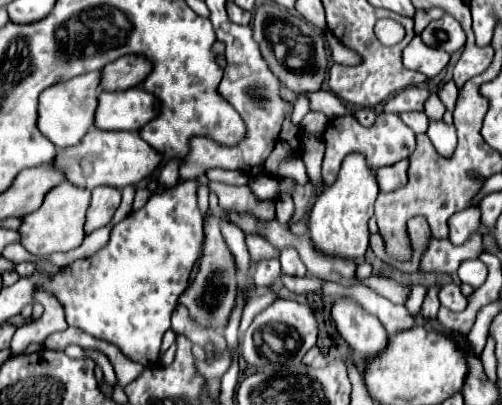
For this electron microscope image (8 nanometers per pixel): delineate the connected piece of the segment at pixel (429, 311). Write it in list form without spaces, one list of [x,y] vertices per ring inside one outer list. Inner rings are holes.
[[[439,285],[427,287],[427,295],[425,295],[425,301],[423,301],[423,307],[421,307],[421,315],[415,317],[417,325],[423,325],[425,317],[435,317],[437,315],[437,309],[441,305],[439,299],[437,299],[437,293],[439,293]]]

